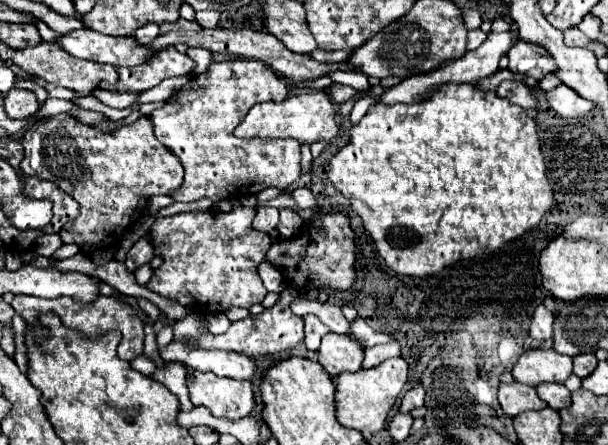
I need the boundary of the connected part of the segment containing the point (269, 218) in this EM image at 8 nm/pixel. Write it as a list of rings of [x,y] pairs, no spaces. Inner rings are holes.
[[[260,206],[252,226],[256,230],[260,230],[260,232],[272,232],[278,226],[278,210],[276,208],[268,208],[268,206]]]

